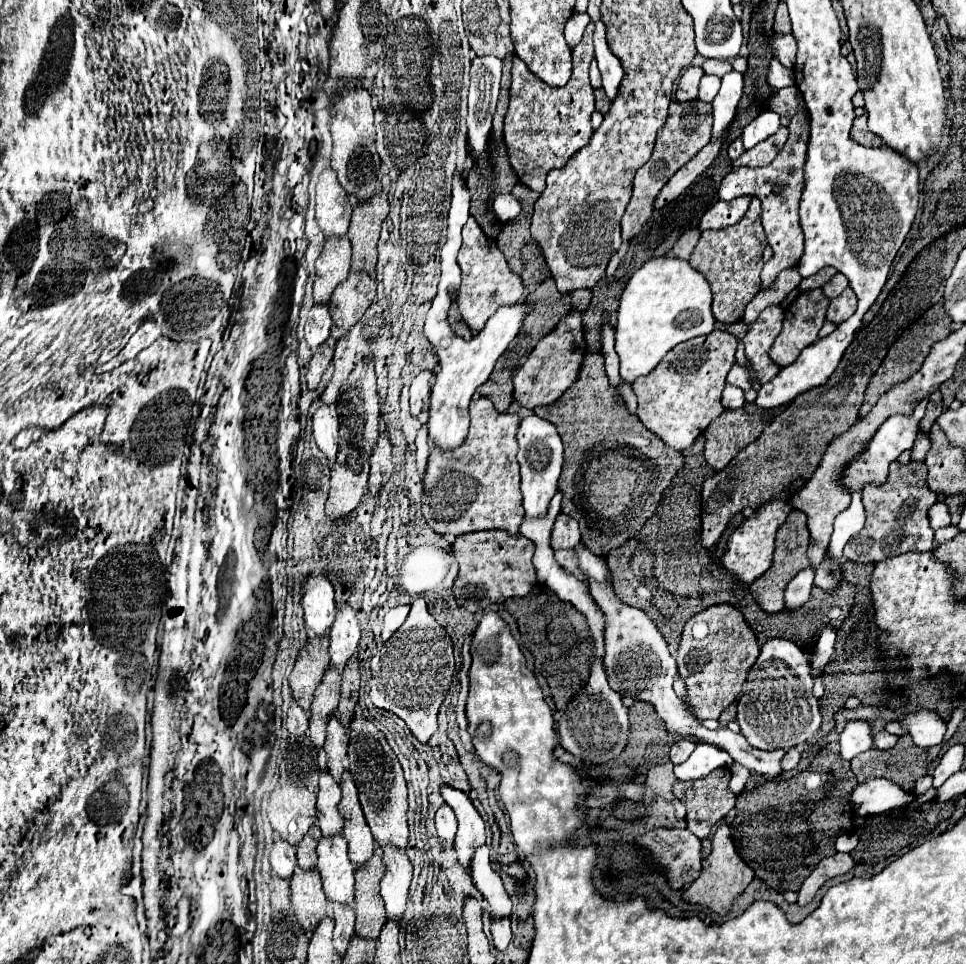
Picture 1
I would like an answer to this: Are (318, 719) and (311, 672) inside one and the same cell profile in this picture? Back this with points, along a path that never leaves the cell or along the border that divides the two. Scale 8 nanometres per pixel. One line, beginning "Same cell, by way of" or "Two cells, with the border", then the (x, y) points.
Two cells, with the border (309, 712), (314, 700), (314, 691), (321, 683), (324, 673), (331, 666)

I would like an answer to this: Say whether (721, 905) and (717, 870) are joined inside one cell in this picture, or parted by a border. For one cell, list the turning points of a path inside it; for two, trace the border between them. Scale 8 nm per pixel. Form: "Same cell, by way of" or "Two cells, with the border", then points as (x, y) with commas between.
Same cell, by way of (721, 889)

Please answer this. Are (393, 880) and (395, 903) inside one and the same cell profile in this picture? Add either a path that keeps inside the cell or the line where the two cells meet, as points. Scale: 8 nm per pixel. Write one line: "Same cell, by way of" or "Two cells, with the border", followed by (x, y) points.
Same cell, by way of (394, 892)

